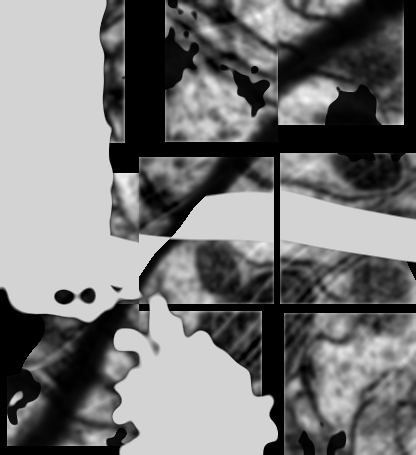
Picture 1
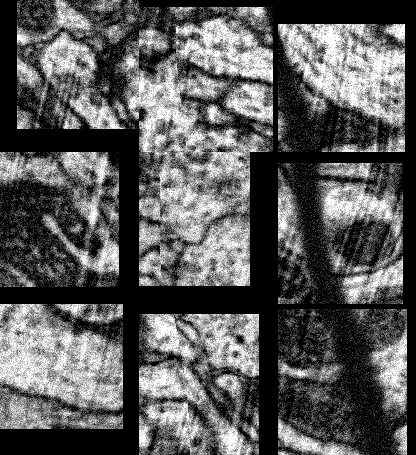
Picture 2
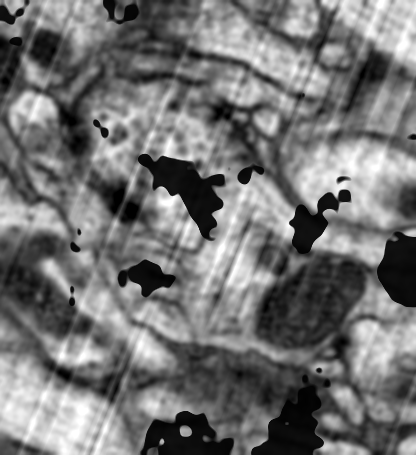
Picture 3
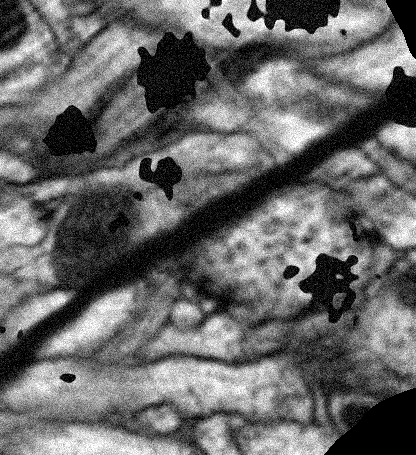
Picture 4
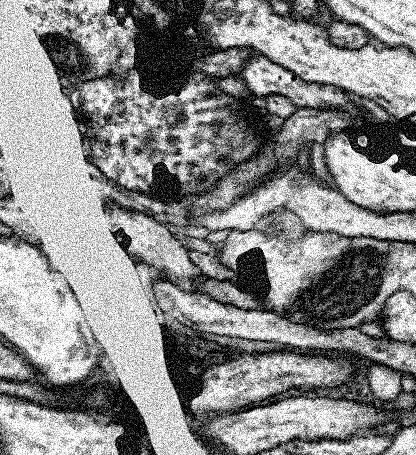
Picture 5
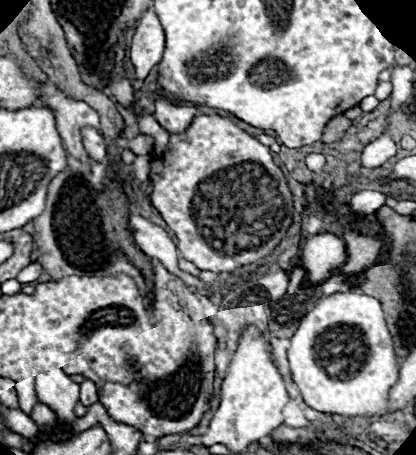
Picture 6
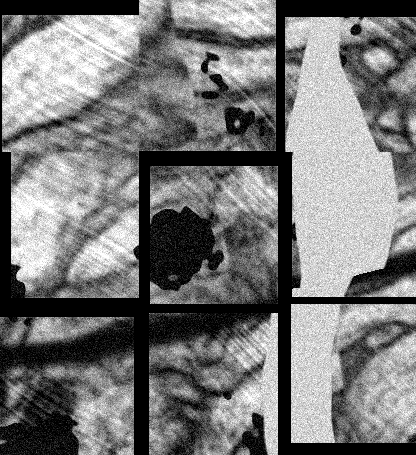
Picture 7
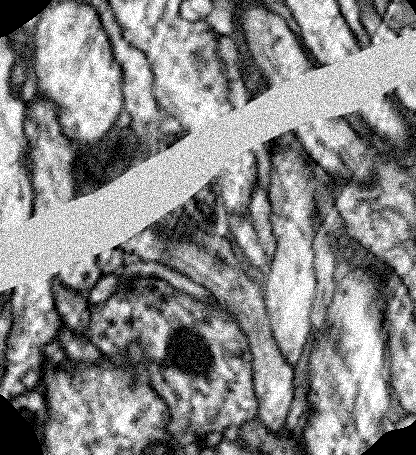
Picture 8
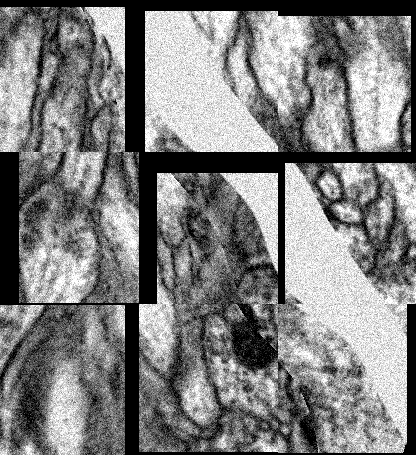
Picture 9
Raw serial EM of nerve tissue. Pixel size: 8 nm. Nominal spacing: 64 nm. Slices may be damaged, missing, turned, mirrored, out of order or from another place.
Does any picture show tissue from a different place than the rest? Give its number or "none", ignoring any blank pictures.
6

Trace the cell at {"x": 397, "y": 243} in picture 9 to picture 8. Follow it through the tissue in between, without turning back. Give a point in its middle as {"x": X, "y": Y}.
{"x": 80, "y": 348}

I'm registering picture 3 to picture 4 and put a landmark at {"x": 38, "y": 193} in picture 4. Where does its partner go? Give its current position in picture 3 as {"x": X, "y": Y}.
{"x": 340, "y": 370}

